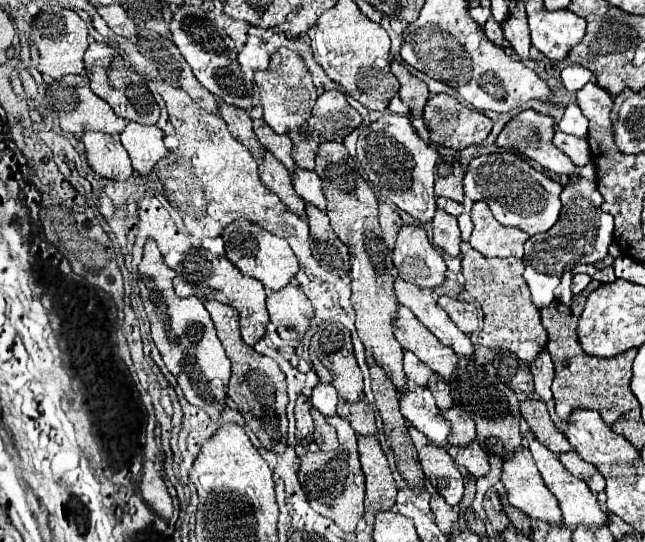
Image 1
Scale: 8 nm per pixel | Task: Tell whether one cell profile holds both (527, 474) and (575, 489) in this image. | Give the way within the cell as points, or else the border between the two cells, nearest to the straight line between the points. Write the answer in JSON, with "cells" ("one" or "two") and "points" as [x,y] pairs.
{"cells":"two","points":[[524,445],[527,446],[533,455],[534,463],[542,476],[544,485],[558,500],[563,522]]}

